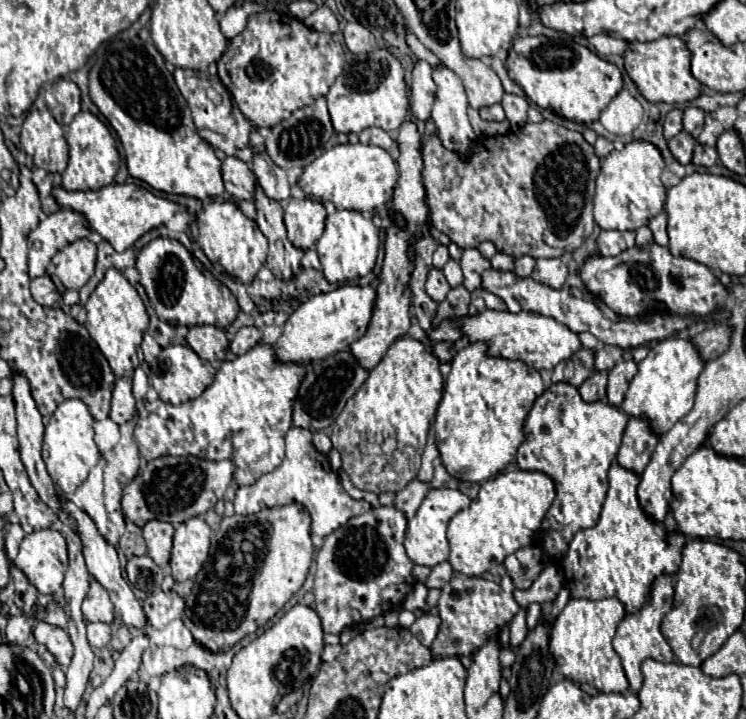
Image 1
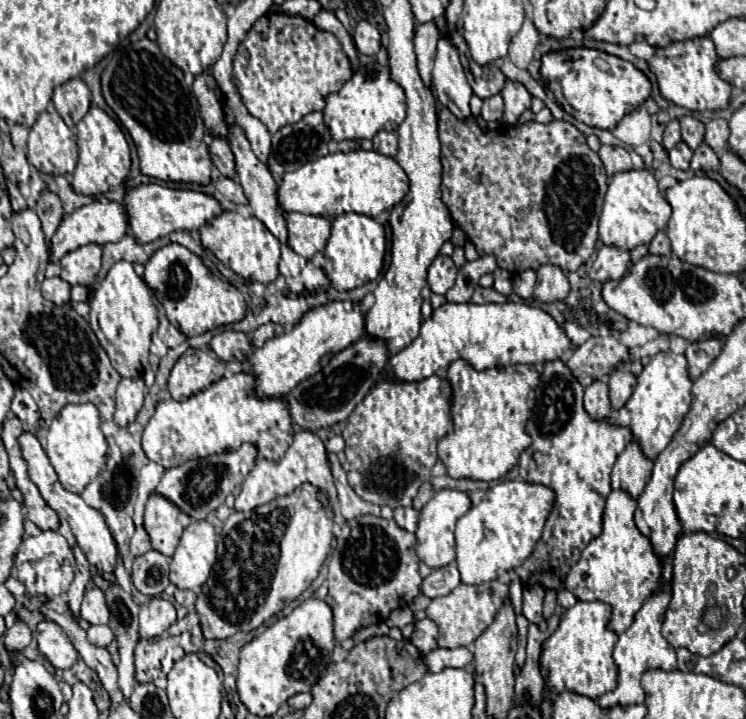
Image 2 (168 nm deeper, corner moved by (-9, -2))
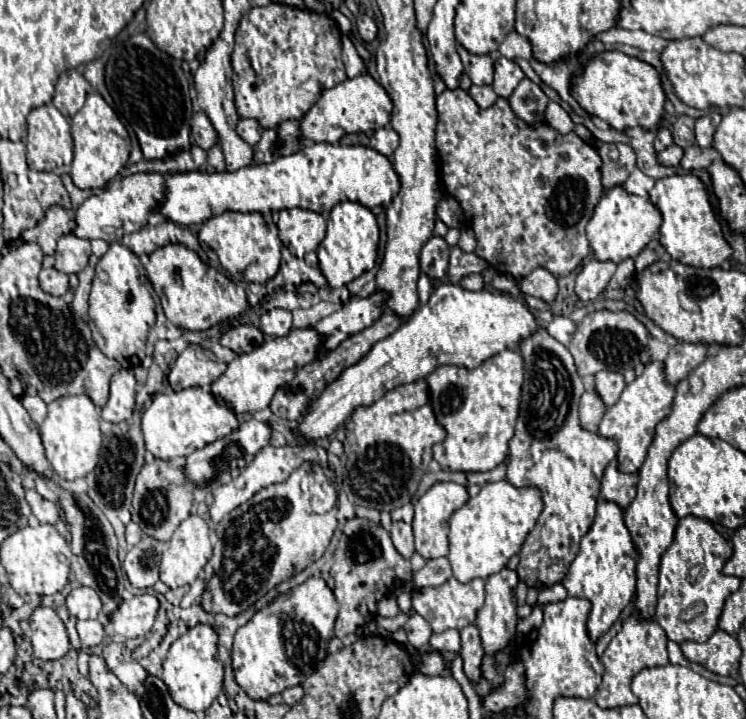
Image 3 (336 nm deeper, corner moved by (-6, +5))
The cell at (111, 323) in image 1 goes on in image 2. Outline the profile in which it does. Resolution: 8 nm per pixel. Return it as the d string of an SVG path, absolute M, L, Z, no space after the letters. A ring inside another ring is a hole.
M117 261L107 273L105 281L91 295L91 313L89 323L97 335L101 347L107 351L111 365L121 377L139 377L143 363L149 357L151 335L159 327L157 307L153 303L151 289L145 281L133 271L133 265L127 261Z

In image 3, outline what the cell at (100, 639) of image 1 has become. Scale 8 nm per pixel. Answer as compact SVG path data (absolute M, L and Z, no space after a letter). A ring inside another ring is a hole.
M102 610L98 618L88 618L88 620L77 620L76 630L82 642L82 648L92 648L98 646L104 640L104 623L101 619Z

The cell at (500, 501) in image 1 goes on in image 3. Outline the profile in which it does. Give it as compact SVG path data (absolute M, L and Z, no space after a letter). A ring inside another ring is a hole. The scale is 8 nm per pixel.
M508 480L484 484L480 494L470 498L460 510L456 510L450 518L450 554L448 560L452 564L454 578L460 582L470 582L472 578L488 578L490 574L500 572L508 560L520 552L528 532L534 528L538 516L542 512L542 496L536 488L516 488Z

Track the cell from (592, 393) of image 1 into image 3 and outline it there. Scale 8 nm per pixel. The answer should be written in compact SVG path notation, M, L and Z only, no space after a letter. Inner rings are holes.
M586 390L580 398L580 424L588 432L598 430L598 422L602 420L602 414L606 412L604 402L598 398L594 390Z

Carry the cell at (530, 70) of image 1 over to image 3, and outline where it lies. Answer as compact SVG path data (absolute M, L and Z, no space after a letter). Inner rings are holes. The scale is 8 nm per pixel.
M602 52L592 58L584 66L584 72L574 76L572 96L590 116L606 120L620 132L636 126L640 126L642 130L656 132L666 114L666 94L656 68L622 52Z

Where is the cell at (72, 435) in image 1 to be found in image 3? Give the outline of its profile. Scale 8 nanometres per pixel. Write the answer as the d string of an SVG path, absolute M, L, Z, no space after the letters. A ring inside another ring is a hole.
M86 394L62 396L48 404L48 416L40 426L46 458L62 480L76 480L92 472L100 458L102 434L98 424L98 412L94 402Z

